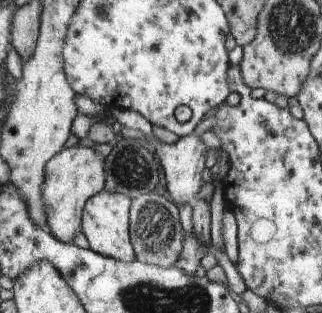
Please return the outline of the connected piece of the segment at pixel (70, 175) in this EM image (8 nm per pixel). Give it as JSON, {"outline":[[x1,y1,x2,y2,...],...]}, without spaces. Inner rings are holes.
{"outline":[[91,145,70,147,56,153,47,165,47,180,44,181,43,199,48,207,48,229,59,241,73,242,82,229,83,213,87,202,104,191,106,173,104,162,96,155]]}

